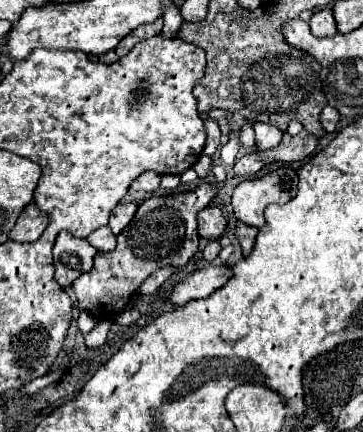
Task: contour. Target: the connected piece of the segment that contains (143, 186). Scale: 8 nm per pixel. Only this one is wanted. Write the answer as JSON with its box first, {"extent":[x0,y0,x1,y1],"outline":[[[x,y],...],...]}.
{"extent":[131,171,161,191],"outline":[[[145,171],[141,173],[133,183],[131,183],[131,189],[133,191],[157,191],[159,189],[159,181],[161,181],[161,175],[155,173],[155,171]]]}

